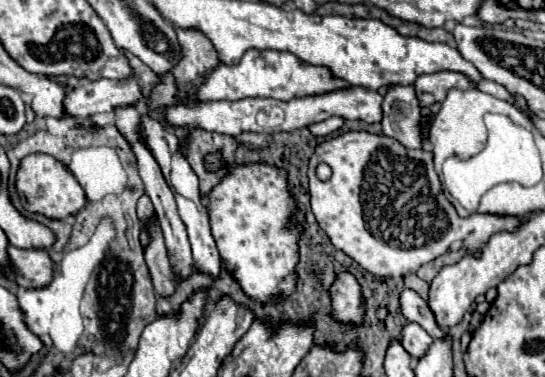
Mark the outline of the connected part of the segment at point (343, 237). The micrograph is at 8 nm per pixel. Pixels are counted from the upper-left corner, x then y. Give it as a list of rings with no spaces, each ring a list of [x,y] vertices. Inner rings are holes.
[[[346,132],[342,136],[334,136],[322,144],[318,144],[314,156],[308,166],[310,178],[310,202],[312,212],[320,224],[320,228],[328,234],[332,244],[352,256],[362,268],[376,276],[406,276],[408,272],[416,272],[422,264],[434,260],[436,256],[466,248],[472,254],[478,254],[480,248],[488,242],[488,238],[500,230],[512,230],[520,224],[520,218],[510,216],[468,216],[460,218],[454,206],[442,196],[442,186],[438,174],[432,166],[432,152],[428,150],[406,150],[400,142],[378,136],[370,132]],[[326,162],[332,168],[330,180],[322,182],[316,176],[316,166]]]

